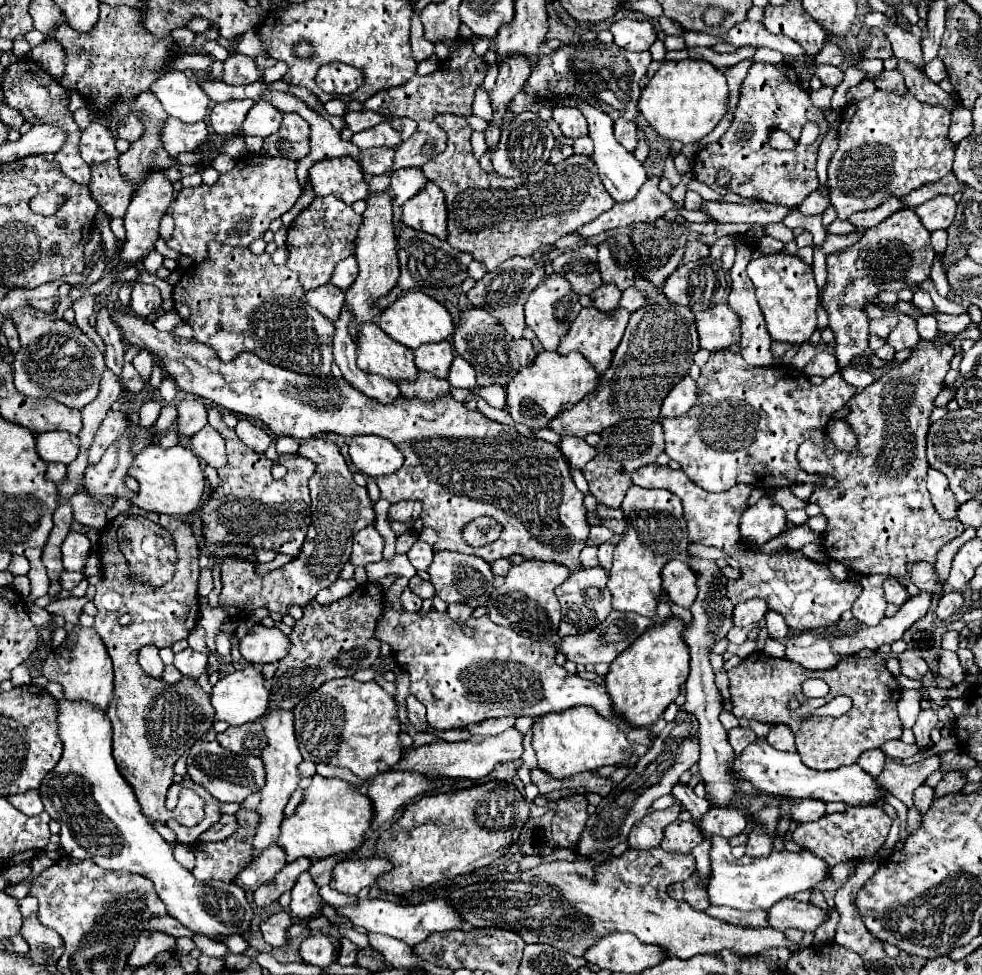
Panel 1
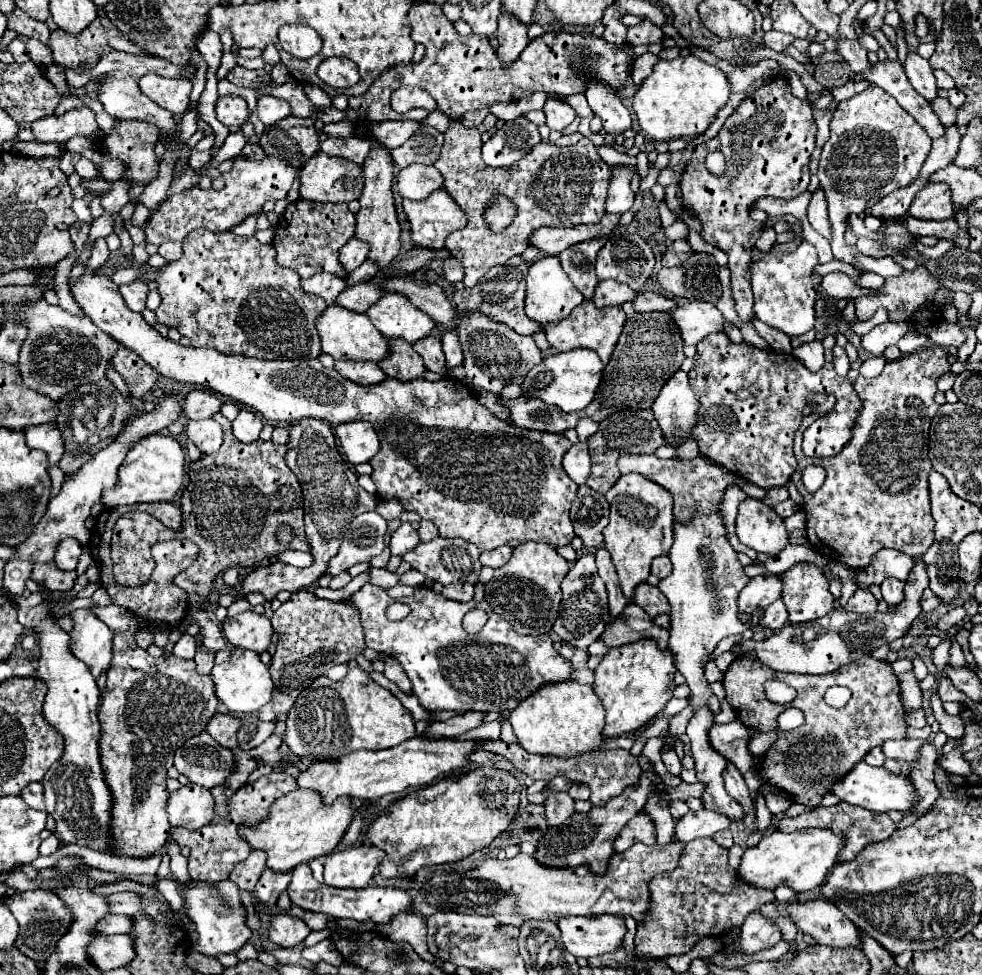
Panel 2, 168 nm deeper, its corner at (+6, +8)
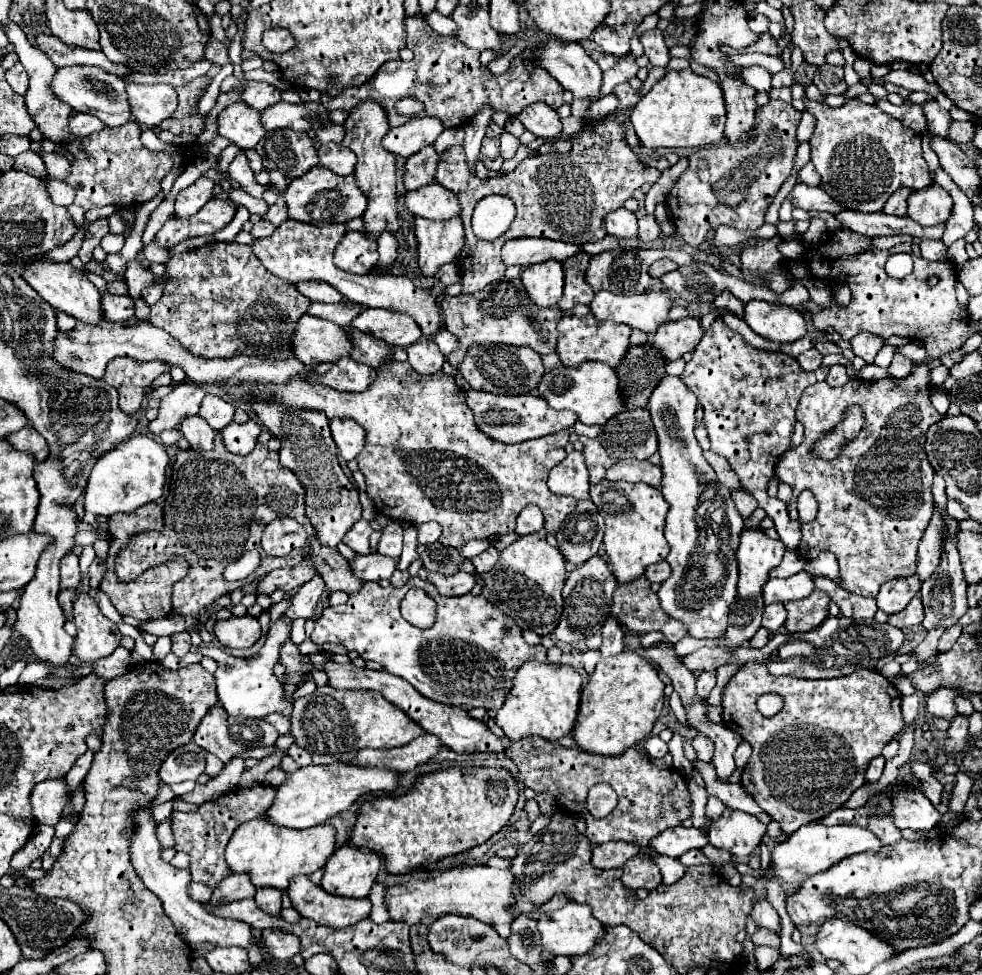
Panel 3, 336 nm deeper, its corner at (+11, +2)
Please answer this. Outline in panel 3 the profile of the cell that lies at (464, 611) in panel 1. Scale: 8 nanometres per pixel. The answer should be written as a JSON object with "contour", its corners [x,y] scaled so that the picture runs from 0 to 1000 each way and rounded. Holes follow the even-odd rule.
{"contour":[[[466,587],[462,591],[450,591],[450,589],[438,589],[440,599],[446,603],[448,609],[452,611],[470,611],[470,609],[479,609],[479,605],[483,603],[485,595],[483,591],[475,589],[475,587]]]}

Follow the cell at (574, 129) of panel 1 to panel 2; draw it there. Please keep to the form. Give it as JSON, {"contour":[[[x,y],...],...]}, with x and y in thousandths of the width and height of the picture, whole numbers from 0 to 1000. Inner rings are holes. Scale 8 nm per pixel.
{"contour":[[[557,103],[553,109],[553,115],[555,115],[555,123],[557,123],[555,127],[561,133],[569,133],[569,135],[573,131],[577,131],[584,125],[584,121],[588,119],[579,107],[569,105],[569,103]]]}

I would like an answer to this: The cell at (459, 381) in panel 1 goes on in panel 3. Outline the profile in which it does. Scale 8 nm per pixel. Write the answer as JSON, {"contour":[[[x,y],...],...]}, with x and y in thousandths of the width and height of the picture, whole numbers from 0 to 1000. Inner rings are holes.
{"contour":[[[448,338],[448,341],[442,345],[442,351],[446,353],[446,357],[448,357],[448,361],[450,361],[452,365],[460,363],[460,361],[466,357],[466,347],[462,347],[462,343],[458,343],[456,338]]]}

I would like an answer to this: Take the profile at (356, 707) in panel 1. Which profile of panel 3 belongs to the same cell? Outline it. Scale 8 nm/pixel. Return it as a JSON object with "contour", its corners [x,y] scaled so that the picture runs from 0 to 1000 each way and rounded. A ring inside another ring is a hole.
{"contour":[[[324,704],[316,714],[299,718],[295,732],[299,763],[318,773],[318,784],[356,782],[369,767],[403,767],[426,757],[432,749],[407,726],[377,708],[340,708]]]}

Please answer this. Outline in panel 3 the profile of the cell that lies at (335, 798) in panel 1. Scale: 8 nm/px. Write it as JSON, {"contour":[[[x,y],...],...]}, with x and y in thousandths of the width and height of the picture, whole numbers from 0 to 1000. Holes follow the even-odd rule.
{"contour":[[[259,839],[238,851],[230,868],[230,886],[236,894],[255,894],[255,903],[261,911],[279,909],[283,913],[291,913],[295,901],[303,896],[316,898],[326,892],[340,870],[342,849],[336,845],[320,847],[316,851],[295,851],[279,847],[279,843],[271,843],[271,839]]]}

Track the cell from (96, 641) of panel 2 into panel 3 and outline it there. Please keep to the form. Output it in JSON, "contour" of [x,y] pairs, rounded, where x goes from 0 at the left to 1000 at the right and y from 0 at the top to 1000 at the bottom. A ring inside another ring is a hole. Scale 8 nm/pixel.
{"contour":[[[79,611],[75,615],[75,638],[79,650],[75,654],[75,673],[84,681],[92,681],[112,673],[124,656],[120,642],[102,630],[96,613]]]}

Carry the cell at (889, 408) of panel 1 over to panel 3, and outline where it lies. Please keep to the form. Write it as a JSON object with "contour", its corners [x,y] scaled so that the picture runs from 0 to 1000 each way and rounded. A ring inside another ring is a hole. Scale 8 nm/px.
{"contour":[[[943,371],[931,373],[929,382],[923,388],[910,388],[900,386],[892,392],[882,390],[866,390],[864,394],[864,406],[880,421],[880,437],[872,451],[862,455],[853,470],[847,474],[833,472],[825,468],[825,457],[843,441],[847,441],[853,433],[857,423],[862,421],[862,396],[847,398],[843,392],[831,392],[823,396],[817,406],[815,414],[811,418],[811,429],[819,435],[819,451],[815,457],[802,462],[792,470],[790,476],[790,488],[792,492],[807,498],[809,507],[802,517],[802,525],[807,533],[813,533],[813,507],[817,503],[827,503],[827,507],[833,513],[833,527],[827,535],[817,535],[817,556],[813,560],[813,568],[821,574],[831,572],[835,566],[843,564],[853,572],[855,578],[855,601],[862,603],[868,609],[886,611],[892,613],[894,603],[904,593],[925,593],[933,587],[933,568],[935,568],[935,556],[939,554],[939,548],[951,527],[951,515],[949,515],[949,490],[951,480],[943,472],[941,455],[943,455],[943,441],[947,435],[955,433],[959,427],[949,418],[947,414],[947,375]]]}

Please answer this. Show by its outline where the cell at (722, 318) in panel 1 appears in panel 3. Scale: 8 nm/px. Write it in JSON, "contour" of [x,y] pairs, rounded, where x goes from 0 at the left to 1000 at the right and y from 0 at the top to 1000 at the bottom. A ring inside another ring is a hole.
{"contour":[[[695,326],[688,330],[676,330],[670,334],[664,353],[674,359],[676,367],[680,371],[695,367],[697,361],[705,361],[709,353],[715,349],[717,338],[713,334],[713,328],[709,326]]]}

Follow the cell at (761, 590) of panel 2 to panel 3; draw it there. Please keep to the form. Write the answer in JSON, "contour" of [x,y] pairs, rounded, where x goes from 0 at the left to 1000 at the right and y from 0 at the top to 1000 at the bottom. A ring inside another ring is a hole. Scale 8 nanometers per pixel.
{"contour":[[[813,587],[804,593],[784,593],[776,603],[776,613],[778,613],[778,622],[782,622],[788,617],[819,613],[827,605],[829,605],[827,591],[821,587]]]}

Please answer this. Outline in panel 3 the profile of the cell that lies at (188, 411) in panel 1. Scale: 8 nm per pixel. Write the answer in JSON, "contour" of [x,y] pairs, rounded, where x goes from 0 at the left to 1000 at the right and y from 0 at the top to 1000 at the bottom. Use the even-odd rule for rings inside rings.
{"contour":[[[212,404],[206,410],[206,416],[202,421],[202,427],[208,429],[218,441],[226,441],[228,437],[232,437],[236,433],[238,416],[234,412],[230,412],[228,408],[224,408],[224,406]]]}

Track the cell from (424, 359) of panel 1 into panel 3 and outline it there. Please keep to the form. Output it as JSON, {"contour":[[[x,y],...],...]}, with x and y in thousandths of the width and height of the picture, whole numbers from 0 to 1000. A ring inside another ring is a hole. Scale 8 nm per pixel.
{"contour":[[[428,349],[415,357],[415,371],[428,386],[438,386],[450,379],[452,367],[440,349]]]}

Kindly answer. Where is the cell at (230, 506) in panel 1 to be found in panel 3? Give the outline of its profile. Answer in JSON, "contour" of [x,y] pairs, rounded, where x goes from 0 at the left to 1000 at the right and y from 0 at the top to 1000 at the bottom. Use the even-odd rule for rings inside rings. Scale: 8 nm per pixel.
{"contour":[[[220,443],[220,453],[214,464],[181,464],[173,488],[173,505],[167,515],[167,542],[165,546],[143,546],[132,550],[132,556],[118,570],[118,589],[124,597],[134,597],[155,578],[169,576],[175,568],[185,568],[193,574],[193,589],[189,589],[175,605],[175,619],[183,632],[202,634],[206,626],[214,624],[224,611],[238,607],[255,595],[230,597],[226,587],[230,576],[242,574],[248,566],[261,564],[267,574],[255,595],[265,593],[281,583],[299,583],[308,576],[320,578],[320,583],[332,593],[334,605],[350,605],[354,609],[365,607],[373,597],[363,593],[356,585],[354,574],[336,562],[330,562],[322,554],[322,544],[310,529],[310,501],[305,492],[283,474],[283,464],[275,464],[269,455],[251,468],[240,468],[230,462],[226,445]],[[285,529],[303,533],[312,548],[316,566],[291,572],[275,572],[265,562],[267,544],[273,535]]]}

